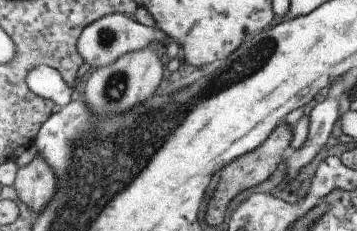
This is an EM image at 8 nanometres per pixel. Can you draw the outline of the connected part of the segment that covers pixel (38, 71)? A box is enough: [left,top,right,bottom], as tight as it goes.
[26,64,73,108]

